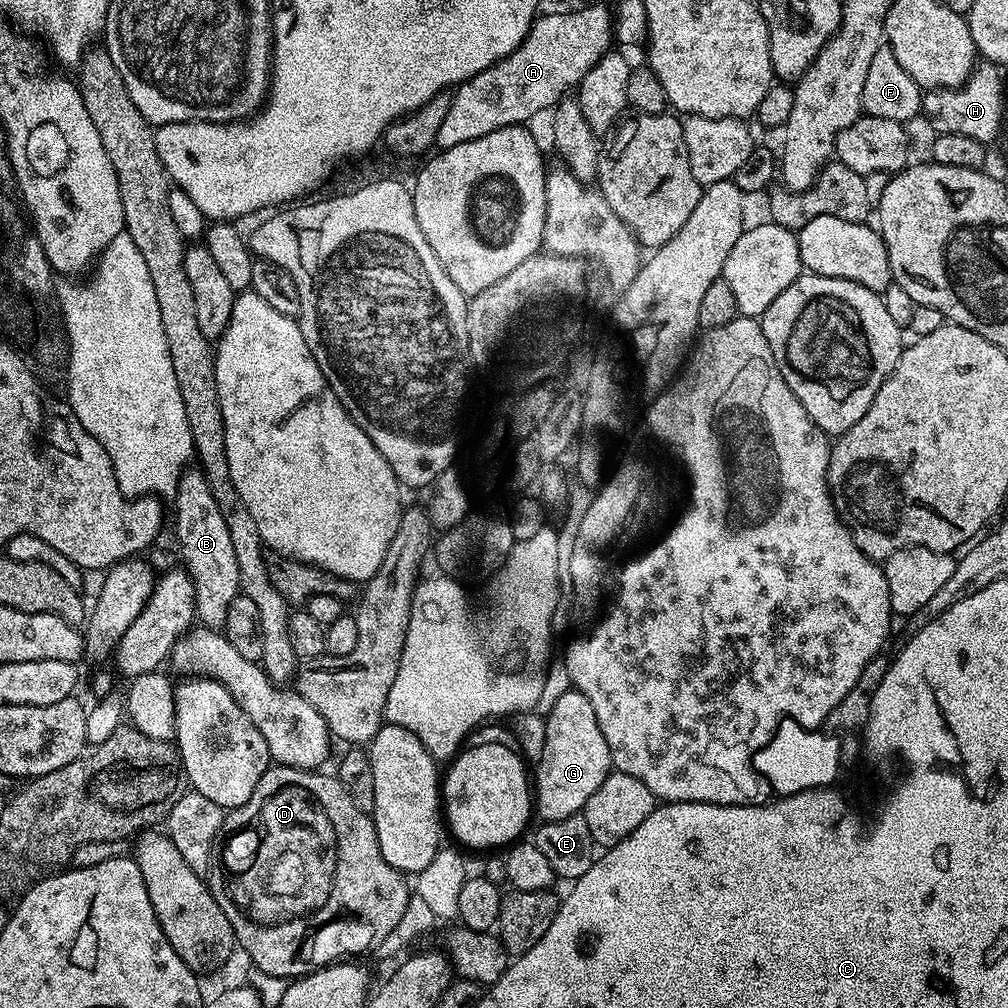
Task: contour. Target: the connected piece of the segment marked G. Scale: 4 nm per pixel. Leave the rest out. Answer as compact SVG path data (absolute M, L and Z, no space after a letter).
M575 690L562 694L546 713L546 746L542 749L542 758L534 764L535 815L541 816L539 819L544 822L577 815L611 771L610 746L602 738L602 726L594 718L590 698Z

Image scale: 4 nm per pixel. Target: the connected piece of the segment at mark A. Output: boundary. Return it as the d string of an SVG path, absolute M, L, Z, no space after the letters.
M592 4L589 8L580 8L577 12L552 12L549 16L537 15L532 21L528 36L510 55L496 64L491 64L476 76L471 76L451 93L452 101L446 118L442 118L442 126L438 126L438 134L434 141L437 149L462 146L462 142L470 142L474 138L482 138L482 134L490 134L499 128L508 128L512 124L523 125L524 120L536 116L539 112L547 113L555 109L568 92L582 82L585 74L610 51L614 44L614 16L600 4Z

